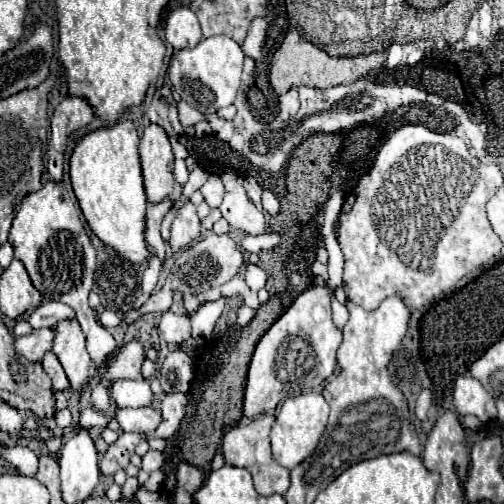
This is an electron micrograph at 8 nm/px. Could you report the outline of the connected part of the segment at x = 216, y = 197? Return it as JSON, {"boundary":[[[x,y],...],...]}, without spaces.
{"boundary":[[[210,176],[210,180],[200,188],[200,192],[210,208],[218,208],[224,196],[224,186],[220,186],[220,180],[216,176]]]}

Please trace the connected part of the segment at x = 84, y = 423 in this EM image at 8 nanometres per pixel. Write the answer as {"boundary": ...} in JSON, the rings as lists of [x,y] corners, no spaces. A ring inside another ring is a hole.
{"boundary":[[[92,407],[82,411],[79,417],[79,425],[84,428],[90,428],[94,426],[106,427],[111,418],[103,416],[101,421],[101,415],[98,411],[95,411]]]}

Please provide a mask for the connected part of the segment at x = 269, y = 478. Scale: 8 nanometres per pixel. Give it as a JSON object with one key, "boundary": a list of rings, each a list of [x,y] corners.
{"boundary":[[[262,414],[258,418],[254,418],[252,422],[248,424],[236,424],[232,426],[224,438],[222,438],[222,454],[224,454],[224,460],[226,464],[230,466],[240,466],[240,468],[246,468],[252,478],[254,478],[254,488],[260,496],[272,496],[272,494],[284,494],[290,486],[290,472],[282,466],[278,466],[274,460],[272,460],[272,454],[270,454],[270,428],[274,424],[274,416],[272,414]]]}

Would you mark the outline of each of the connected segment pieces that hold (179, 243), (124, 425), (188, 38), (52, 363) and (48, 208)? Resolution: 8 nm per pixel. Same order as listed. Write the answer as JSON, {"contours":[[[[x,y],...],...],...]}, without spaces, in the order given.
{"contours":[[[[186,202],[174,222],[172,222],[172,228],[170,228],[170,248],[172,252],[178,252],[182,248],[188,248],[194,240],[198,240],[202,234],[202,226],[200,226],[200,218],[196,214],[196,206],[192,202]]],[[[154,406],[118,408],[114,418],[118,420],[118,424],[120,424],[120,428],[124,432],[146,432],[146,434],[152,434],[152,430],[160,424],[160,412]]],[[[186,6],[172,10],[166,18],[164,36],[166,36],[166,42],[170,42],[176,50],[196,46],[202,40],[202,32],[200,32],[196,14]]],[[[48,352],[48,354],[44,356],[42,366],[44,366],[46,374],[48,374],[50,380],[52,380],[54,390],[66,390],[66,388],[70,388],[70,382],[68,382],[68,378],[66,378],[66,372],[64,372],[62,364],[58,362],[58,358],[56,358],[52,352]]],[[[46,182],[38,192],[28,194],[16,206],[16,216],[12,220],[8,242],[14,248],[14,256],[28,270],[28,276],[34,288],[42,294],[42,298],[64,302],[76,312],[76,320],[86,334],[88,354],[98,368],[104,368],[108,356],[114,354],[116,340],[106,328],[98,324],[94,310],[88,306],[88,294],[94,284],[96,250],[84,230],[78,208],[72,202],[70,194],[56,182]]]]}

